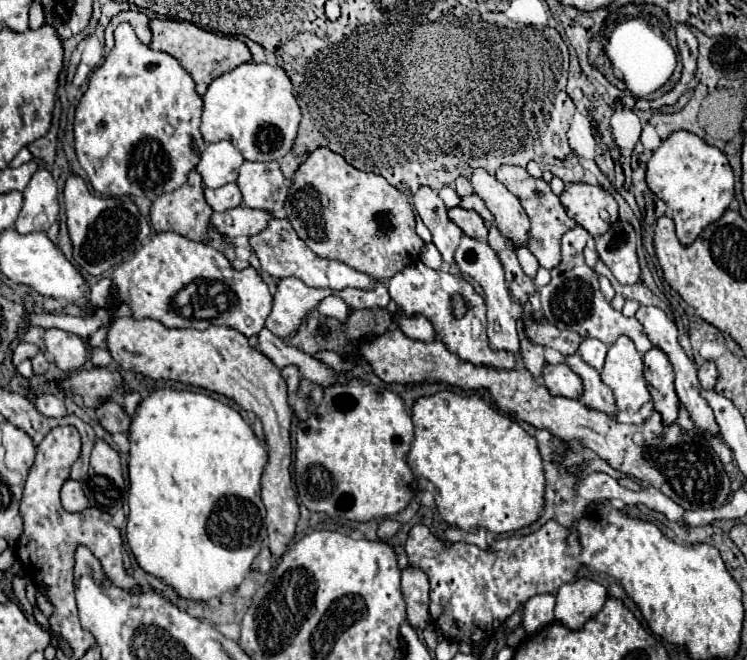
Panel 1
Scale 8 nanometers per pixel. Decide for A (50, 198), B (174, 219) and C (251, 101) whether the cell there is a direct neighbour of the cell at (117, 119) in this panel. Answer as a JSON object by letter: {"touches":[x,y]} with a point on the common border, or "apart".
{"A":"apart","B":{"touches":[175,188]},"C":{"touches":[200,122]}}

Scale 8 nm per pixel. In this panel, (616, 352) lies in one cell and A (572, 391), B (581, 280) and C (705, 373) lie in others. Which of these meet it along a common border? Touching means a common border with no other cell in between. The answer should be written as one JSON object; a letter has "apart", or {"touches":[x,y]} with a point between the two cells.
{"A":"apart","B":{"touches":[630,340]},"C":"apart"}

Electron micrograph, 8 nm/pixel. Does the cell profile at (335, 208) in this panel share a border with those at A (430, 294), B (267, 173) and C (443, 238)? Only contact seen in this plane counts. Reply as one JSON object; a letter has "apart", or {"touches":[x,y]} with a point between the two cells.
{"A":{"touches":[401,270]},"B":{"touches":[286,197]},"C":{"touches":[412,206]}}

